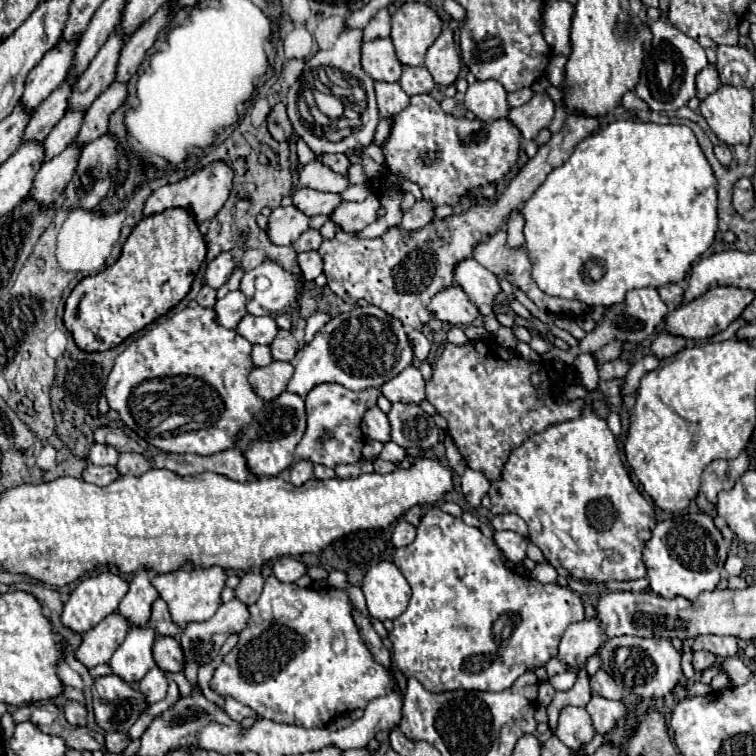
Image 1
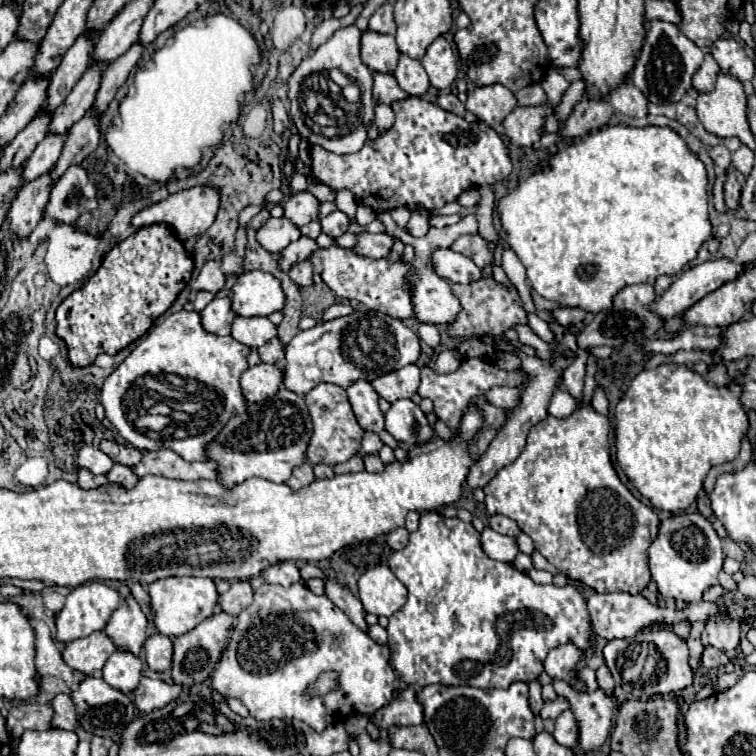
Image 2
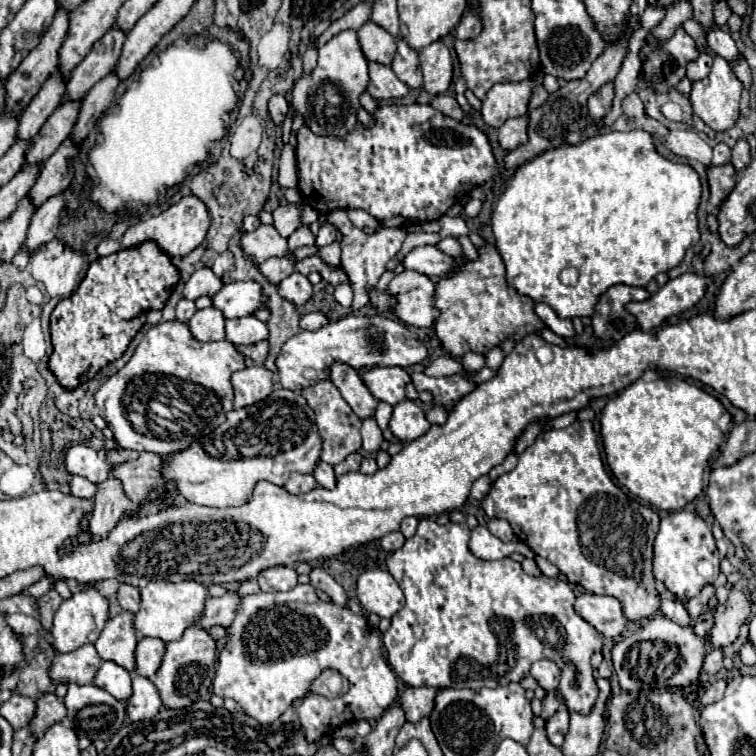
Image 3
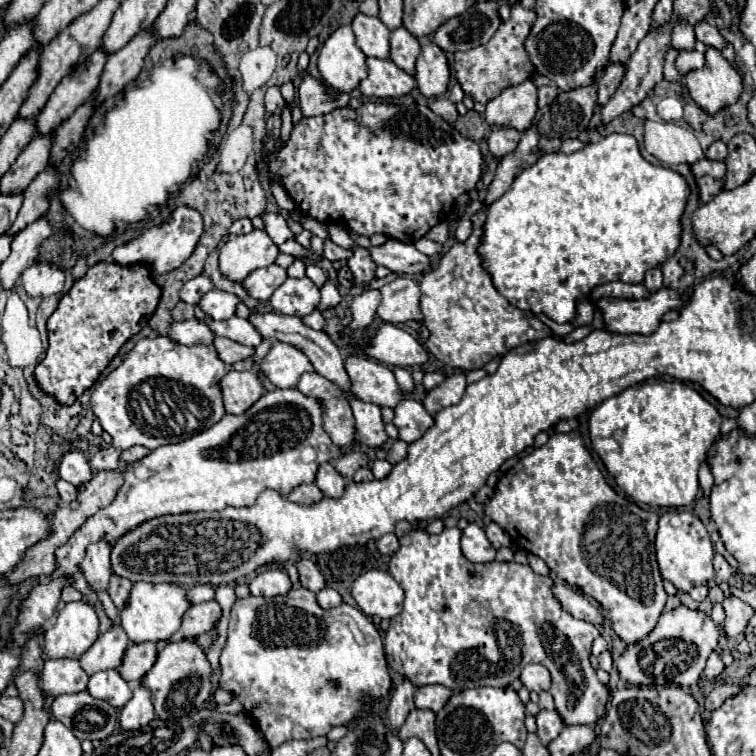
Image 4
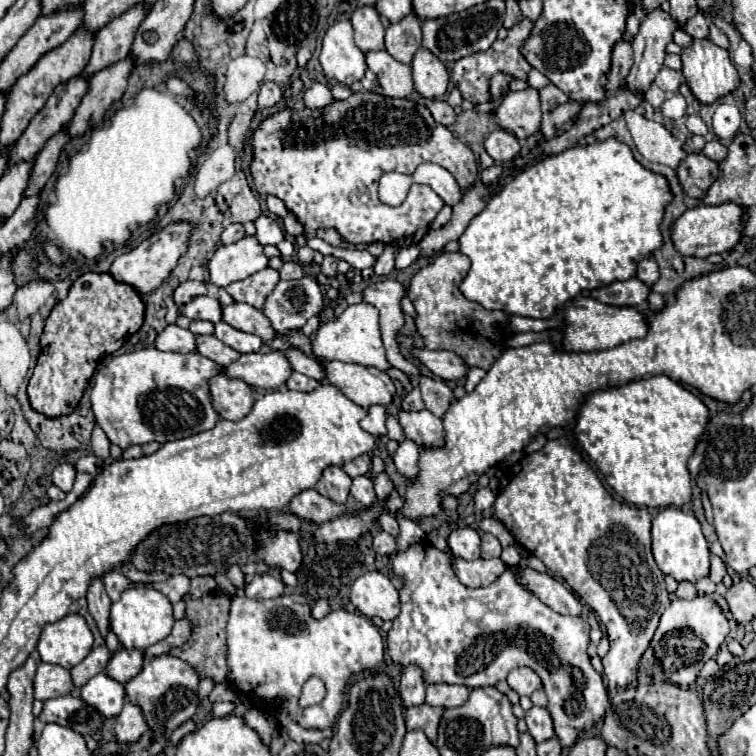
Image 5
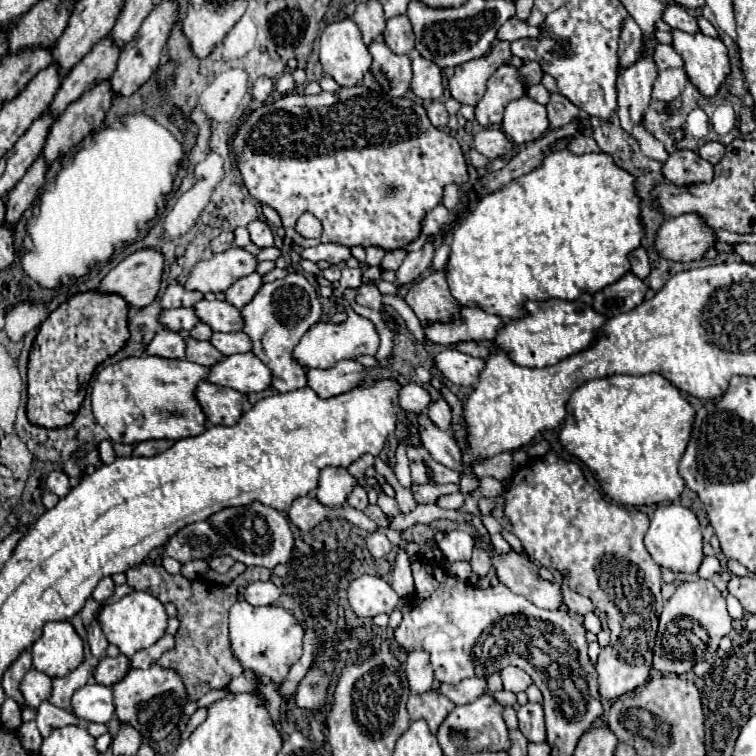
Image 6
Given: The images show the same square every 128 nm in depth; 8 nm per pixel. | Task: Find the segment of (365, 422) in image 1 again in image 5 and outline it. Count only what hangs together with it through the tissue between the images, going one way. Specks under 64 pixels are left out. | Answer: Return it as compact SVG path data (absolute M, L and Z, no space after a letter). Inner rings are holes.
M234 302L230 306L222 306L222 320L236 330L260 336L262 340L272 340L276 336L276 332L272 332L272 328L270 328L266 316L260 310L252 308L250 304ZM288 332L284 338L288 338L288 340L298 348L298 350L306 352L308 356L312 356L312 350L310 350L310 338L302 336L302 332Z

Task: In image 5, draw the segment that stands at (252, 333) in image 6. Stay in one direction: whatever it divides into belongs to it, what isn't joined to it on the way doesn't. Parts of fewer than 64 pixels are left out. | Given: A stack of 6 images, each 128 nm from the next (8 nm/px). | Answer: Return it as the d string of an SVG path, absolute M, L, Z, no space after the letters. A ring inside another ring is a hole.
M304 276L300 280L280 280L268 294L262 314L270 320L276 334L300 330L312 316L322 310L324 298L316 278ZM292 372L290 378L288 378L288 382L286 382L286 388L288 388L288 390L300 390L300 392L310 392L310 390L314 390L316 386L320 386L318 380L308 378L308 376L304 376L304 374L298 374L298 372Z

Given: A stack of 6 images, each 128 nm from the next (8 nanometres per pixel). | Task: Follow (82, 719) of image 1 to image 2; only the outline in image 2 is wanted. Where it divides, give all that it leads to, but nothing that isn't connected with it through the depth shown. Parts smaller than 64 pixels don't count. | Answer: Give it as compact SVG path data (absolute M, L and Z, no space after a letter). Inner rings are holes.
M58 694L52 700L52 710L54 710L54 716L50 720L50 726L64 728L64 730L74 730L74 726L76 726L76 712L72 708L70 696Z

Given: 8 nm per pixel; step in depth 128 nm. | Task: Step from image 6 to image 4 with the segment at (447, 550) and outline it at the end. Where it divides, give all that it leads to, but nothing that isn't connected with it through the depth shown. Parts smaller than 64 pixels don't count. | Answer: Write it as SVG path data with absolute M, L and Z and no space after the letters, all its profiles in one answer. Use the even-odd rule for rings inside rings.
M468 524L468 528L462 530L460 546L462 546L462 554L474 564L492 562L496 554L496 550L488 544L484 530L478 524Z

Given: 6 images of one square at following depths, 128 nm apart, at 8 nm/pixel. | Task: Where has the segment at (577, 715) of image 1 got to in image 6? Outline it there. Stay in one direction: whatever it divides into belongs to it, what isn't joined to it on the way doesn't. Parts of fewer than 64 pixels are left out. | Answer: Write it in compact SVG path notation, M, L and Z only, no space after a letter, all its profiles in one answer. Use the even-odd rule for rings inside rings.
M526 702L518 710L518 728L528 738L528 742L544 742L546 730L544 730L544 712L542 704Z

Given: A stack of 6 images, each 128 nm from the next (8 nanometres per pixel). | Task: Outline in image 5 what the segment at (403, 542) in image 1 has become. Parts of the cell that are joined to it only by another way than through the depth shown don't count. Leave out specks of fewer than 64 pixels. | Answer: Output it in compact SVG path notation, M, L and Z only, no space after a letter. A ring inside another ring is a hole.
M378 532L376 536L374 536L374 542L372 542L372 548L374 548L374 552L376 554L394 554L394 550L396 550L396 544L394 544L394 538L388 534L388 532Z

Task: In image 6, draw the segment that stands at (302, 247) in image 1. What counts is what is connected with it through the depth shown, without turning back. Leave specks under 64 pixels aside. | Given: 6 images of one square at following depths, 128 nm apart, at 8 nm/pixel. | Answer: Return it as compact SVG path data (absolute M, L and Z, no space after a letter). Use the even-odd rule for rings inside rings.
M248 274L240 280L236 280L224 294L226 294L226 302L232 304L234 308L242 308L244 304L248 304L248 300L252 300L252 296L256 294L256 290L262 286L262 276L260 274Z

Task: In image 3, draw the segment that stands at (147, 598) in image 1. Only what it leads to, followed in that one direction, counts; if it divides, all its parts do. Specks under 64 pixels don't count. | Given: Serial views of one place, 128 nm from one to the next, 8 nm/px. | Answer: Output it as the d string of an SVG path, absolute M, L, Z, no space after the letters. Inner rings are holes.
M122 612L110 618L96 640L96 650L102 660L112 660L118 666L134 672L134 648L136 648L136 630L132 628L132 614Z

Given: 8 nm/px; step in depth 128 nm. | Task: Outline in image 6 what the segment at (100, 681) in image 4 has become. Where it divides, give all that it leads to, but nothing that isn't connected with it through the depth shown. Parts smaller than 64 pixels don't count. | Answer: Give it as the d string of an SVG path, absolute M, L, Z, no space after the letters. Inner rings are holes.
M86 684L72 696L72 712L86 722L108 724L114 716L112 690L102 684Z

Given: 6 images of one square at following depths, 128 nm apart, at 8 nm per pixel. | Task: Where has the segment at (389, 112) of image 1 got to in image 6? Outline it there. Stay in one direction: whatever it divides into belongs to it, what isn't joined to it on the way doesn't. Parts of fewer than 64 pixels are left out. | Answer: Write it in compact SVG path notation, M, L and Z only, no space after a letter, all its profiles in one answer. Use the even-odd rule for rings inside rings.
M372 42L368 48L374 58L370 70L382 90L388 96L406 94L412 80L410 58L406 54L394 54L384 42Z

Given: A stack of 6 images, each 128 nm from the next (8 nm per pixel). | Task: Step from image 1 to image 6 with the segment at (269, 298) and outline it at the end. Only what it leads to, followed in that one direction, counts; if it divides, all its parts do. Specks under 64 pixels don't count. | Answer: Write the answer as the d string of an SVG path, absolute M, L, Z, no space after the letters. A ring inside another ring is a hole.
M176 308L176 310L162 310L158 322L166 330L180 332L180 330L192 330L198 324L198 318L194 314L194 308Z

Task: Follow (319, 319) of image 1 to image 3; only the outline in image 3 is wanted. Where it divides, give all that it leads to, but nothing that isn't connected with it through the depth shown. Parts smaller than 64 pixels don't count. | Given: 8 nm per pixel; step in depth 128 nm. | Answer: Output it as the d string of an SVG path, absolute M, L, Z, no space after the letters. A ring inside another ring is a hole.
M336 210L336 212L330 212L328 214L328 224L332 224L334 228L340 230L342 234L342 270L346 272L348 276L348 282L352 286L352 292L354 292L354 302L352 302L352 310L360 310L362 306L366 306L370 302L370 290L376 286L378 278L382 276L382 272L386 270L386 262L390 258L396 256L396 252L402 248L402 242L406 238L406 230L404 228L382 228L374 234L364 234L362 230L358 230L346 210Z

